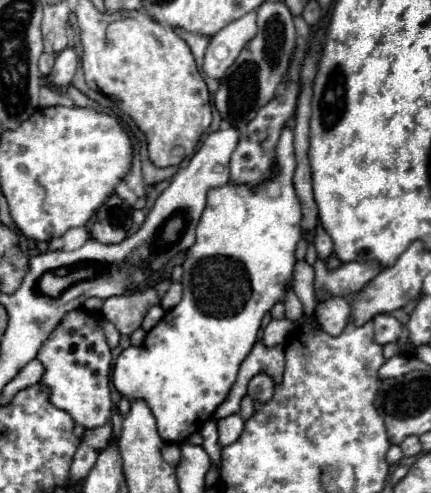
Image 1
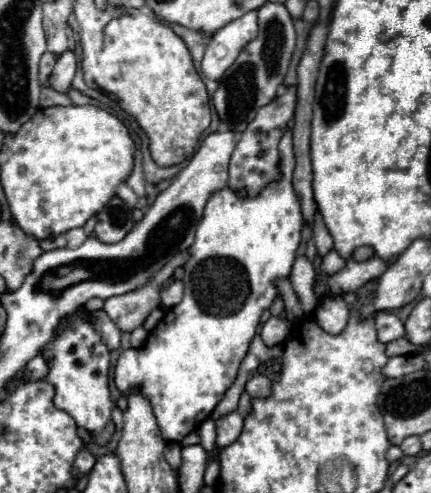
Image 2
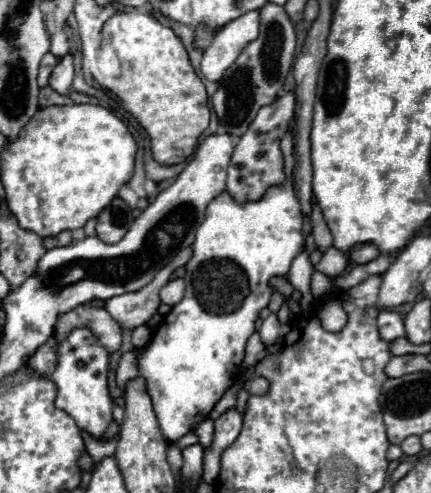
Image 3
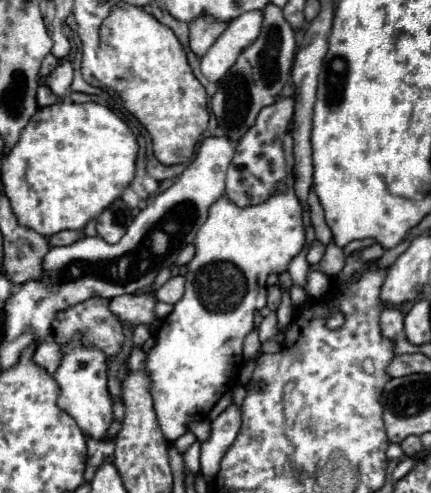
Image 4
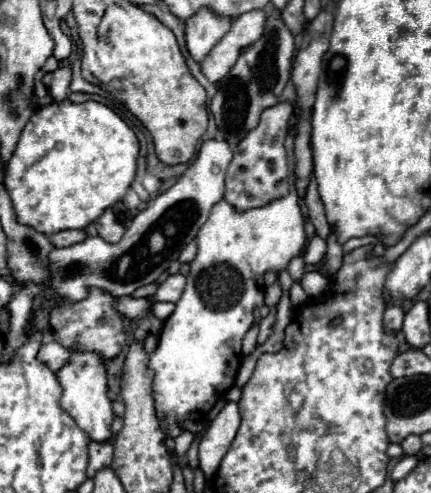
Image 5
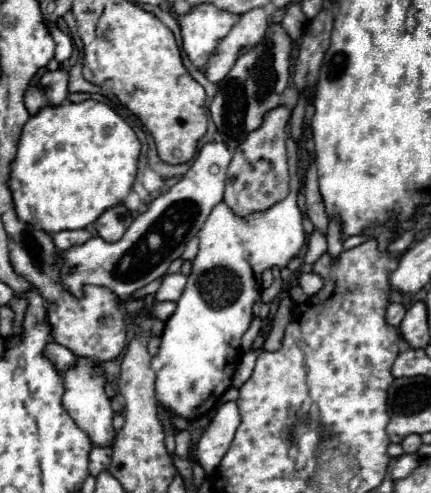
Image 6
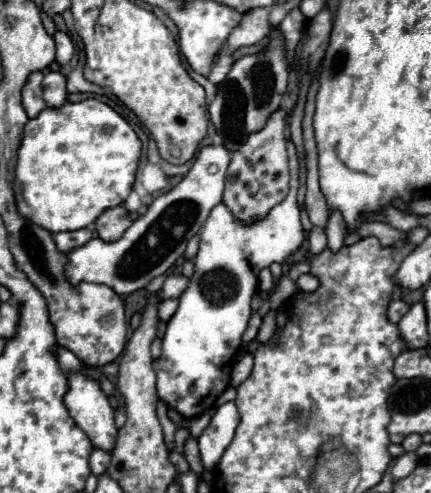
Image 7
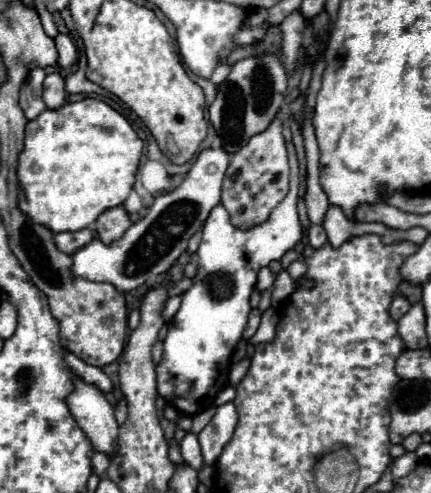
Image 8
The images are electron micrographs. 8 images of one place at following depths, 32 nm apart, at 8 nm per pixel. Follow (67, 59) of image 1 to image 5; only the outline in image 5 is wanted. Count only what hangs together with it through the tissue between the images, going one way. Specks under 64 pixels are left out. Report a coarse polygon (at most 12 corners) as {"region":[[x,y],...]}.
{"region":[[70,66],[44,74],[42,82],[54,102],[68,98]]}

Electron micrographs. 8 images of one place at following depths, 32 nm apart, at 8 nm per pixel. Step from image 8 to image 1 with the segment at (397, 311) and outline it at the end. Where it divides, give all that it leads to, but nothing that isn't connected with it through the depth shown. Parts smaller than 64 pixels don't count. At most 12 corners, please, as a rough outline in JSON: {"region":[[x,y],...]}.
{"region":[[392,314],[374,318],[376,342],[394,342],[402,324]]}

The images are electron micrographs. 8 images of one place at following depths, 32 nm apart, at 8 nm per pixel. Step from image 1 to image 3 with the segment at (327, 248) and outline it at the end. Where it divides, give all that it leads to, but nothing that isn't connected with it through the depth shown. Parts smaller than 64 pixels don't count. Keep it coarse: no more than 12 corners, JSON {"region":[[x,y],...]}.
{"region":[[312,196],[312,234],[324,252],[332,246],[332,234],[322,210]]}

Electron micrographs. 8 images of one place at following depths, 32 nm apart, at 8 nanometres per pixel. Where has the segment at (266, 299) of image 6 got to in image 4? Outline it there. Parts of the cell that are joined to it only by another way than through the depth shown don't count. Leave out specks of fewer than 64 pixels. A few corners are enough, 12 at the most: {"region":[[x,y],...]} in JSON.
{"region":[[269,286],[267,307],[276,311],[281,302],[282,291]]}

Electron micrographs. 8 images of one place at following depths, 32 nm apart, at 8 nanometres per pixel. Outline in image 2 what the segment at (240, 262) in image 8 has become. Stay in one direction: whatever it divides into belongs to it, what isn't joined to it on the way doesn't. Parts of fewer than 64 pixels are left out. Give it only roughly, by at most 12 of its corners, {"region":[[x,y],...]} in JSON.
{"region":[[292,132],[258,198],[216,192],[184,298],[114,382],[166,442],[236,380],[302,242]]}

